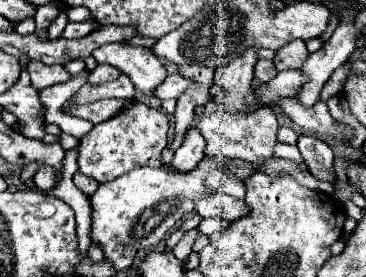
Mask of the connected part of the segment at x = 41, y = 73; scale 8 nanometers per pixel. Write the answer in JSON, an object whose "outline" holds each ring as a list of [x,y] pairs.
{"outline":[[[39,61],[29,63],[29,75],[31,75],[31,85],[35,89],[45,89],[57,83],[67,83],[71,75],[65,71],[63,65],[45,65]]]}

